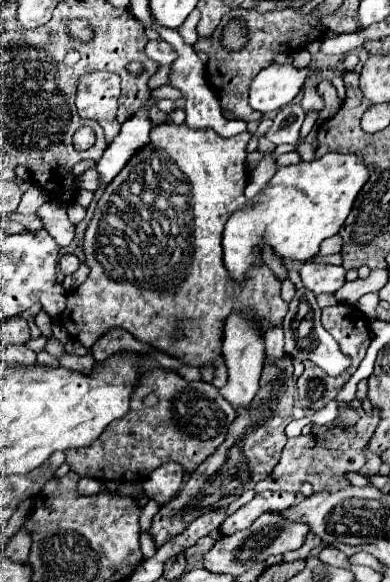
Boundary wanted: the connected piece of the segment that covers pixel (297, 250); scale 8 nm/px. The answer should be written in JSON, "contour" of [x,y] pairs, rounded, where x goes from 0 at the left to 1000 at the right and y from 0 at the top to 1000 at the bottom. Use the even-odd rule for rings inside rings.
{"contour":[[[841,261],[805,278],[769,278],[759,285],[713,289],[667,337],[656,337],[626,357],[605,361],[574,388],[574,457],[590,478],[600,485],[626,485],[636,464],[662,454],[656,447],[672,447],[672,430],[687,423],[718,447],[785,450],[769,460],[769,478],[779,495],[790,495],[795,502],[851,505],[877,495],[877,488],[887,485],[887,464],[877,457],[800,450],[800,443],[815,436],[826,412],[867,402],[903,361],[908,340],[918,337],[938,309],[944,289],[928,271],[867,261]]]}

